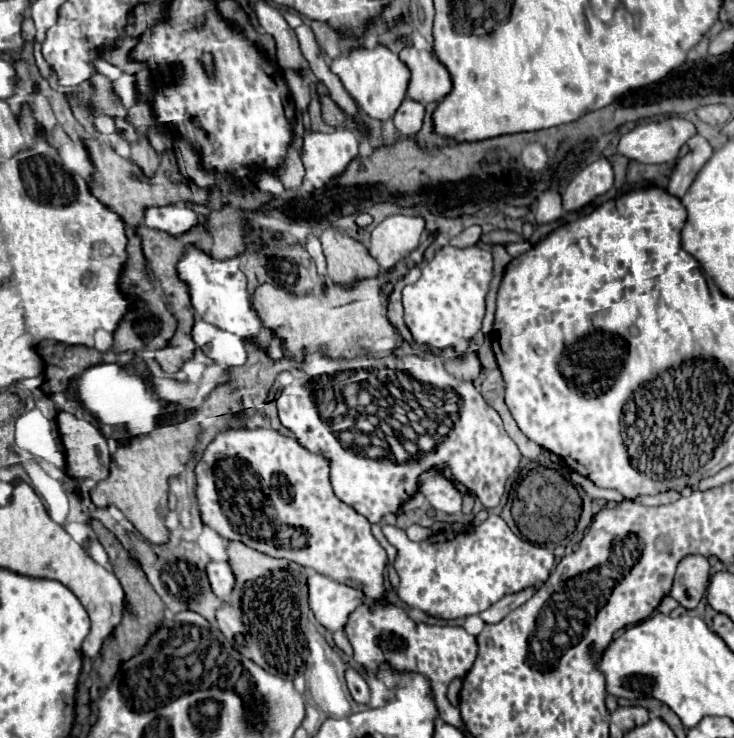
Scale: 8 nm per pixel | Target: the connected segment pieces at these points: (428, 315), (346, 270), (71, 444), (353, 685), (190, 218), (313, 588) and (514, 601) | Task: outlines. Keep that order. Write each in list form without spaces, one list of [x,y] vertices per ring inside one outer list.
[[[444,246],[442,250],[438,250],[434,258],[422,268],[418,282],[402,290],[404,322],[412,332],[414,342],[436,350],[452,346],[454,352],[464,354],[470,340],[482,326],[486,312],[484,298],[488,294],[492,276],[492,254],[482,248]]]
[[[328,228],[322,232],[320,242],[328,260],[328,276],[334,284],[352,286],[364,278],[376,278],[380,274],[378,262],[368,254],[366,246],[342,232]]]
[[[58,412],[56,424],[66,454],[68,476],[76,480],[104,480],[108,476],[110,452],[102,432],[68,412]]]
[[[348,668],[344,672],[344,678],[346,678],[346,686],[350,690],[350,696],[360,702],[360,704],[368,704],[368,698],[370,698],[370,688],[366,684],[366,680],[354,670],[354,668]]]
[[[168,204],[168,206],[146,208],[144,222],[148,228],[156,228],[156,230],[164,230],[172,236],[180,236],[186,230],[190,230],[192,226],[196,226],[198,222],[204,222],[204,216],[200,216],[200,214],[196,216],[196,212],[192,212],[186,206]]]
[[[316,572],[308,576],[308,604],[316,620],[328,632],[344,628],[350,612],[362,604],[362,600],[364,596],[360,590],[354,590]]]
[[[532,586],[532,588],[524,588],[524,592],[508,594],[508,596],[500,598],[496,604],[492,604],[492,608],[484,610],[484,612],[480,614],[480,618],[482,618],[486,624],[496,624],[496,622],[500,622],[508,612],[512,612],[514,608],[518,608],[518,606],[522,606],[526,600],[530,600],[534,592],[536,592],[536,588]]]

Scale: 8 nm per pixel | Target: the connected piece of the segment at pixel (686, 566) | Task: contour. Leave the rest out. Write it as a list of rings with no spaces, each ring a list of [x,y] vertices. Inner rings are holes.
[[[684,556],[684,560],[680,560],[676,568],[670,596],[676,598],[688,610],[696,608],[706,592],[708,574],[710,564],[706,556]]]

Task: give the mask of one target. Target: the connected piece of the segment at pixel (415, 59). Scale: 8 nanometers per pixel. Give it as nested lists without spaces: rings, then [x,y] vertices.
[[[406,46],[400,52],[400,60],[410,70],[408,96],[416,102],[440,102],[450,90],[452,80],[442,62],[434,58],[428,50],[416,50],[414,46]]]

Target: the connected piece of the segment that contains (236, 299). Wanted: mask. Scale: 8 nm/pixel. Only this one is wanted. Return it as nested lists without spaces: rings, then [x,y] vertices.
[[[190,246],[178,260],[176,274],[188,286],[190,302],[198,318],[218,326],[220,330],[238,334],[242,340],[256,340],[256,344],[264,348],[270,354],[270,358],[278,360],[282,356],[282,342],[276,338],[276,334],[260,326],[260,318],[250,306],[250,294],[246,292],[246,276],[238,268],[238,262],[241,262],[242,257],[241,254],[229,260],[216,260],[200,248]]]

